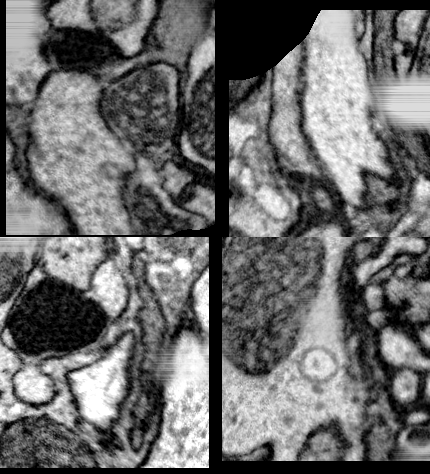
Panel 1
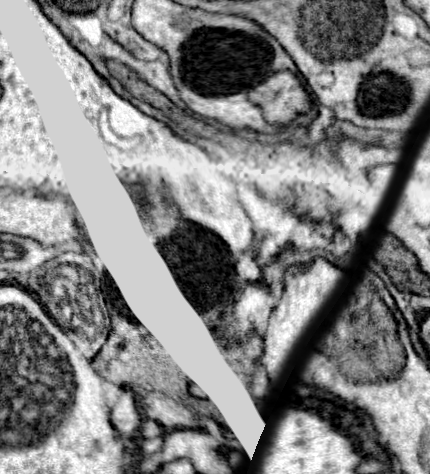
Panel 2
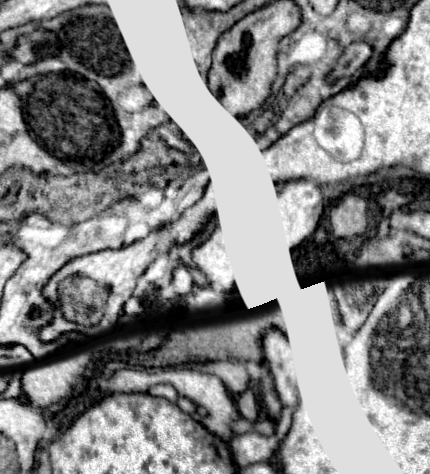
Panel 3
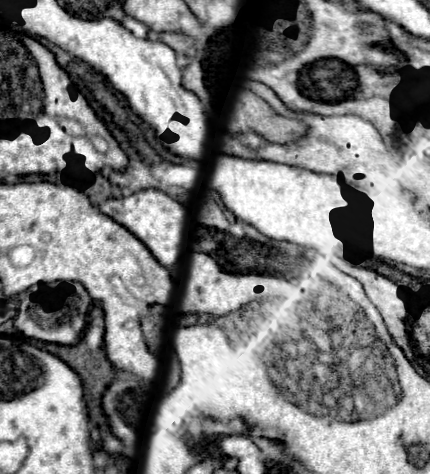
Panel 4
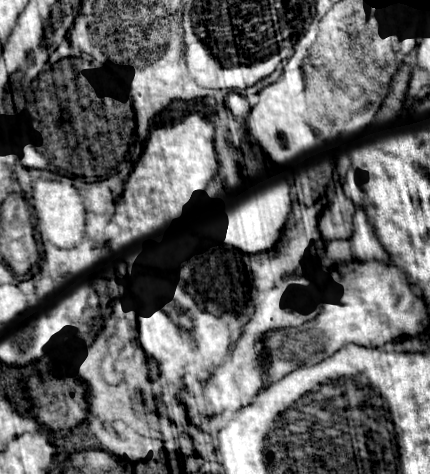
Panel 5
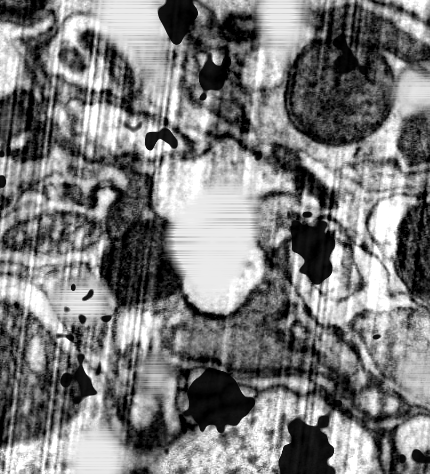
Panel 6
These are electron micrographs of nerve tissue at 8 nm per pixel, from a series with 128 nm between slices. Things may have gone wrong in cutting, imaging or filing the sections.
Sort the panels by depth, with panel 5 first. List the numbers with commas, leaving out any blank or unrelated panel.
5, 6, 3, 2, 1, 4

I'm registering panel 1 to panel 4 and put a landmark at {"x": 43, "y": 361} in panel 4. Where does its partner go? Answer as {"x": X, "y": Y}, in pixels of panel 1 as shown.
{"x": 202, "y": 97}

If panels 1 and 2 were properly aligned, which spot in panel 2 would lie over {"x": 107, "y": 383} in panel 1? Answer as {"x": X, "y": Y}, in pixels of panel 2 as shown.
{"x": 128, "y": 68}

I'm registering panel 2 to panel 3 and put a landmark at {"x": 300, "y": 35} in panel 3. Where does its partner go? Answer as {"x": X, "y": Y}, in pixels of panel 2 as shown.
{"x": 143, "y": 36}

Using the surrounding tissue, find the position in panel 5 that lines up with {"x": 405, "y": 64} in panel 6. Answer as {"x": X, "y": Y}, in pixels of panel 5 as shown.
{"x": 59, "y": 48}

